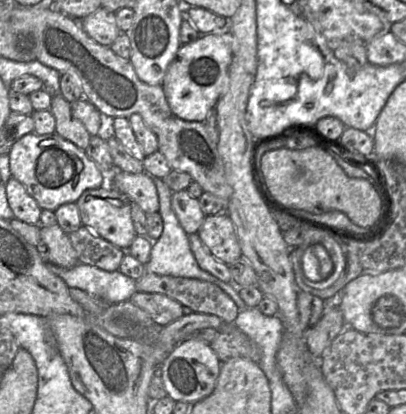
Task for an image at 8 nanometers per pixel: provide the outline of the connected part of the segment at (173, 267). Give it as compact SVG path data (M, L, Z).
M153 178L157 188L159 197L159 213L163 220L163 231L160 238L153 241L150 259L145 264L146 273L153 273L157 275L168 275L174 277L185 277L192 279L199 279L213 283L220 287L230 298L236 303L239 310L246 310L249 307L239 296L241 287L233 287L230 283L225 283L210 273L201 269L196 261L196 258L191 250L190 236L181 227L175 212L172 208L171 198L173 191L167 186L162 178Z

